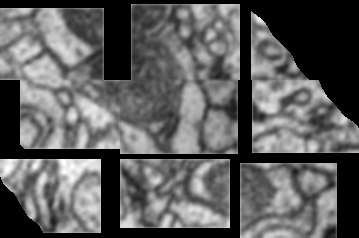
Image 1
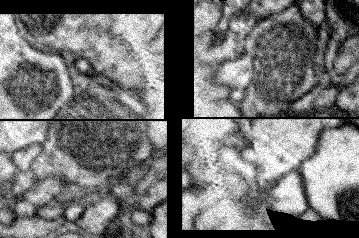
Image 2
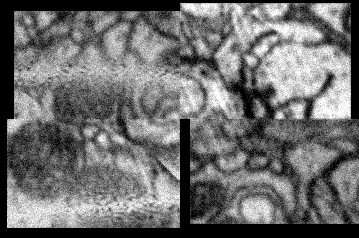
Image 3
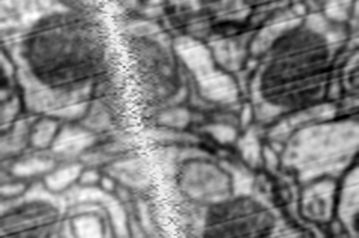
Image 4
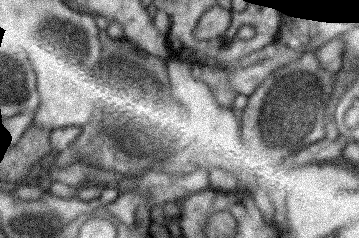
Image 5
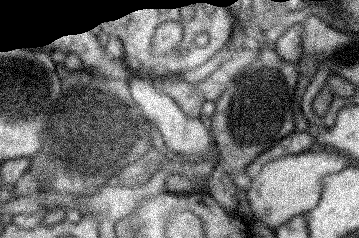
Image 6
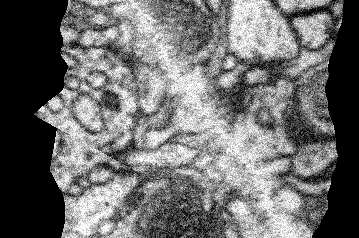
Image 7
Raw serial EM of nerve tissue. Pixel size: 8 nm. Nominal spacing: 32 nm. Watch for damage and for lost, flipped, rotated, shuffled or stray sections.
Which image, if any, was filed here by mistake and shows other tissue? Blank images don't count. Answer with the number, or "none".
none

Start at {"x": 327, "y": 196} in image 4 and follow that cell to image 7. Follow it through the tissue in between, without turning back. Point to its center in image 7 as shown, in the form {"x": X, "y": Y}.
{"x": 314, "y": 30}

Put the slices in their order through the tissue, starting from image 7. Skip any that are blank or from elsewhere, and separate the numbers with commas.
7, 2, 5, 6, 3, 4, 1

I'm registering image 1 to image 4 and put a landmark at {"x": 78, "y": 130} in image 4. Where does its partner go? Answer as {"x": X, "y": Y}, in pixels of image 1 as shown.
{"x": 54, "y": 71}

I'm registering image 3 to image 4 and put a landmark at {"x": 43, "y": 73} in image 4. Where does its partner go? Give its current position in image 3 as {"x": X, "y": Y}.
{"x": 22, "y": 180}

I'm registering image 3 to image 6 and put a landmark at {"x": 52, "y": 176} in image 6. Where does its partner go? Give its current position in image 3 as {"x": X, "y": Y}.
{"x": 260, "y": 121}

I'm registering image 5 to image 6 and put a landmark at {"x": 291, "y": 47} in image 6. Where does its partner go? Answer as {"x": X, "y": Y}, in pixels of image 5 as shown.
{"x": 335, "y": 55}

